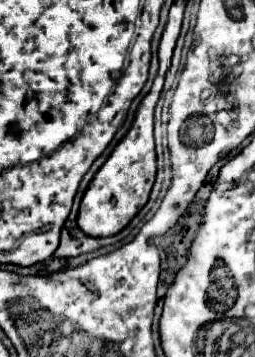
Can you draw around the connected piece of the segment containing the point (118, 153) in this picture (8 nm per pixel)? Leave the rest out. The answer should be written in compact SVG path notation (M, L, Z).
M157 74L149 92L149 104L141 104L131 130L117 144L109 160L99 168L91 180L79 208L77 224L91 238L107 238L121 232L131 218L147 204L149 192L155 182L155 144L153 144L153 110L163 88L165 74Z

